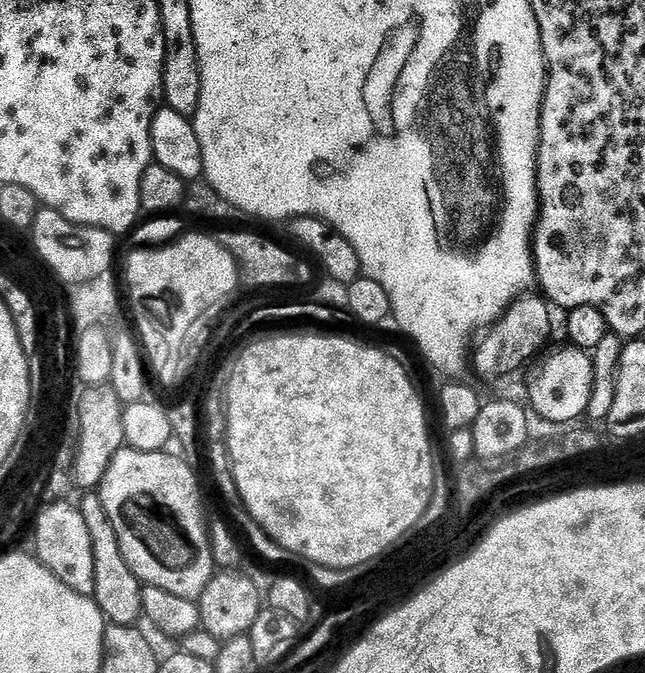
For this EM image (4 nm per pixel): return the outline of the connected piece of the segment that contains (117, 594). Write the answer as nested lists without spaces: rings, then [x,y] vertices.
[[[88,490],[78,500],[82,518],[86,518],[86,530],[90,530],[90,542],[94,546],[94,599],[108,624],[135,625],[141,619],[144,607],[142,594],[145,585],[130,570],[126,558],[122,554],[122,546],[118,546],[118,534],[114,534],[114,522],[110,522],[110,514],[106,514],[106,506],[102,506],[99,491]]]

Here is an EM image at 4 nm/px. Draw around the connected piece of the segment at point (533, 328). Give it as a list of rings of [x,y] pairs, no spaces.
[[[525,294],[523,296],[517,296],[516,299],[505,308],[503,316],[481,335],[485,336],[481,338],[480,345],[476,348],[476,356],[480,359],[480,376],[482,379],[500,380],[503,376],[512,376],[523,364],[528,364],[533,359],[532,364],[533,361],[549,347],[548,335],[552,332],[552,316],[548,313],[550,304],[543,295],[532,295],[533,294]]]

